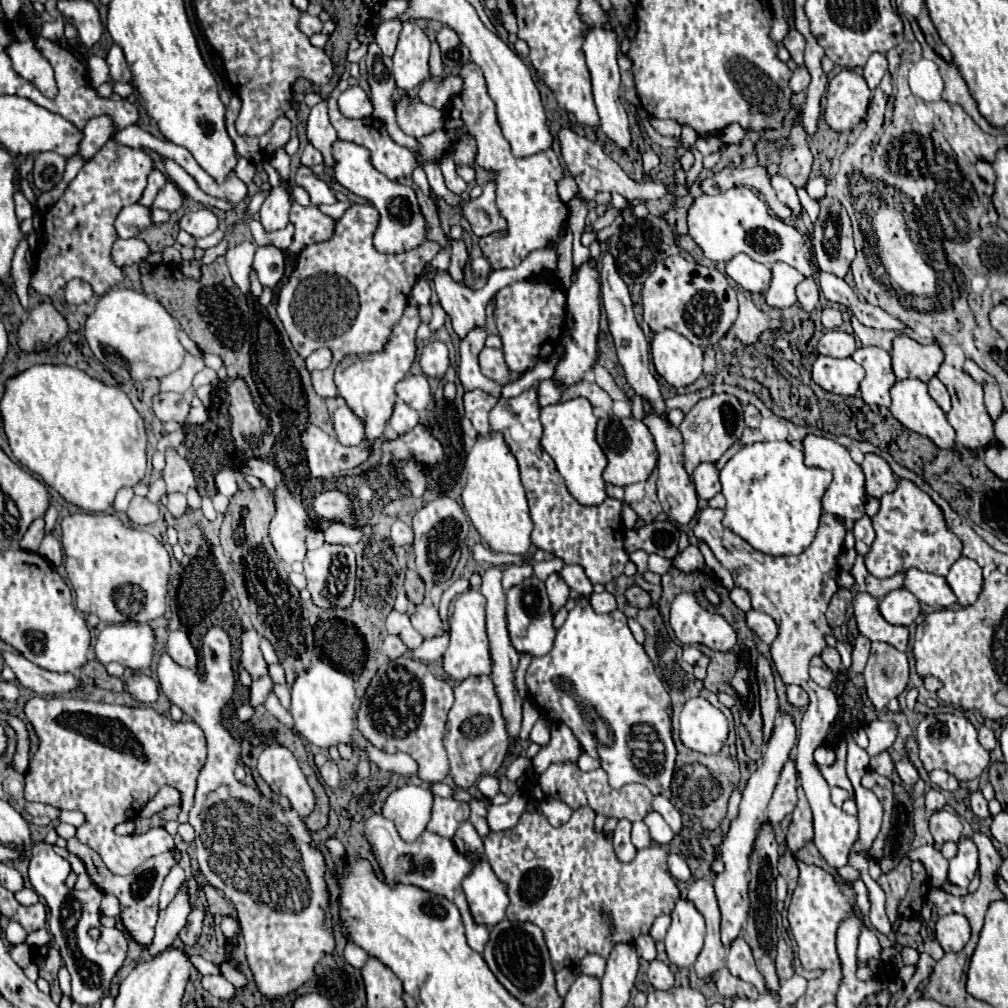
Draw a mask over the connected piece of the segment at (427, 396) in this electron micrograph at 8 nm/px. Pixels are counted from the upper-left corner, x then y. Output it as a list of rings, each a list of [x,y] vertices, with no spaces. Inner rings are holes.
[[[405,376],[399,384],[397,384],[397,396],[399,400],[403,400],[407,406],[411,406],[417,412],[425,412],[425,408],[431,402],[431,392],[429,392],[429,384],[427,378],[421,376]]]

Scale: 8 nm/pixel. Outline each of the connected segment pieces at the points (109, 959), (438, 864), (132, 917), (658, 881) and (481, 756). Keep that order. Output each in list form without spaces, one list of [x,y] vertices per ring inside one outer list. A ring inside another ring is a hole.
[[[37,842],[31,848],[29,880],[35,892],[43,896],[47,904],[49,932],[53,936],[53,942],[59,946],[61,958],[71,974],[71,998],[77,1004],[91,1006],[105,996],[111,978],[123,966],[129,938],[119,928],[107,928],[107,932],[101,932],[99,940],[89,936],[91,928],[99,928],[101,892],[97,892],[97,888],[93,888],[91,892],[69,892],[69,888],[65,886],[65,878],[69,874],[71,874],[71,864],[63,856],[59,856],[53,850],[53,846]]]
[[[381,814],[371,816],[365,822],[365,836],[367,836],[369,844],[373,846],[375,858],[379,862],[379,868],[381,868],[385,880],[389,884],[413,884],[413,886],[419,886],[423,890],[429,890],[433,894],[439,894],[439,896],[445,896],[447,900],[451,900],[461,912],[461,918],[463,918],[463,924],[465,924],[465,930],[467,930],[467,944],[475,952],[481,954],[487,940],[489,940],[489,930],[485,926],[477,926],[473,922],[471,912],[469,912],[461,882],[463,882],[463,878],[467,878],[471,874],[473,866],[471,866],[469,860],[465,860],[463,854],[457,852],[453,840],[425,830],[415,842],[407,844],[399,838],[395,824],[391,820],[383,818]]]
[[[71,838],[67,840],[67,850],[71,854],[75,854],[87,868],[87,874],[91,876],[93,884],[105,892],[105,894],[113,894],[117,900],[119,900],[119,906],[121,906],[121,924],[125,928],[125,932],[129,934],[129,938],[133,938],[137,944],[141,944],[145,950],[149,948],[153,936],[155,936],[155,922],[157,922],[157,914],[159,914],[159,890],[161,890],[161,884],[169,872],[169,868],[173,868],[175,862],[175,856],[171,850],[159,854],[159,856],[153,856],[149,860],[145,860],[137,870],[135,874],[129,874],[129,876],[115,876],[109,872],[109,868],[103,864],[103,860],[99,858],[99,854],[95,850],[91,850],[89,846],[81,844],[77,838]]]
[[[585,806],[585,808],[579,808],[573,812],[573,816],[569,818],[567,824],[559,826],[559,828],[553,828],[549,824],[549,820],[541,814],[541,812],[523,812],[517,826],[511,828],[511,830],[505,830],[505,832],[489,832],[489,836],[483,840],[485,842],[485,858],[487,862],[491,864],[491,870],[497,874],[497,878],[503,882],[505,886],[505,892],[509,896],[509,906],[507,906],[507,920],[511,922],[531,922],[535,926],[539,926],[543,930],[543,936],[545,936],[545,942],[547,942],[547,948],[549,948],[549,954],[551,954],[551,962],[553,962],[553,970],[559,972],[563,968],[573,968],[577,966],[583,956],[587,954],[599,954],[603,958],[609,958],[613,946],[625,942],[625,944],[633,944],[635,938],[639,938],[641,934],[649,934],[649,928],[653,924],[653,920],[661,914],[669,914],[671,908],[673,908],[673,900],[677,900],[679,896],[679,888],[673,880],[673,876],[669,874],[667,870],[667,852],[661,848],[661,846],[647,846],[643,850],[637,850],[635,858],[631,862],[619,862],[619,858],[615,856],[615,850],[613,850],[613,832],[603,832],[603,830],[595,830],[595,812],[593,808]]]
[[[469,676],[467,680],[455,686],[455,704],[449,710],[447,732],[445,732],[445,750],[449,756],[451,778],[457,788],[471,788],[483,774],[495,774],[509,748],[517,744],[509,732],[501,712],[501,700],[495,692],[495,684],[491,676]],[[487,758],[493,758],[489,764]]]

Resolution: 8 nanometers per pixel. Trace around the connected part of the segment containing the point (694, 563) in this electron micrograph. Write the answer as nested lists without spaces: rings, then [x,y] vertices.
[[[687,546],[673,558],[673,566],[681,572],[701,572],[705,568],[705,560],[697,546]]]

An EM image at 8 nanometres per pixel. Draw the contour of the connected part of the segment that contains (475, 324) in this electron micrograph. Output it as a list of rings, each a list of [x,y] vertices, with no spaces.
[[[495,270],[483,290],[469,290],[457,284],[447,272],[437,272],[433,282],[443,310],[453,322],[453,330],[459,338],[465,338],[469,330],[485,326],[487,302],[495,296],[497,290],[511,284],[511,276],[501,276],[501,270]]]

